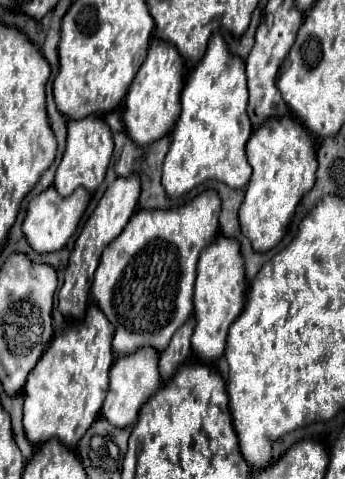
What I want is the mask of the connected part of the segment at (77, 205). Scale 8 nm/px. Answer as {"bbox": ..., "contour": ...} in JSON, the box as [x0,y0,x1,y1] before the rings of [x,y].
{"bbox":[22,186,90,254],"contour":[[[50,186],[48,190],[44,190],[42,194],[38,194],[30,204],[28,204],[28,212],[26,212],[26,218],[24,218],[24,224],[22,224],[22,230],[26,234],[26,240],[28,244],[38,252],[38,254],[50,254],[50,252],[56,252],[60,250],[68,240],[70,236],[76,232],[76,226],[88,206],[88,198],[90,194],[82,188],[78,188],[72,196],[68,198],[62,198],[54,186]]]}

